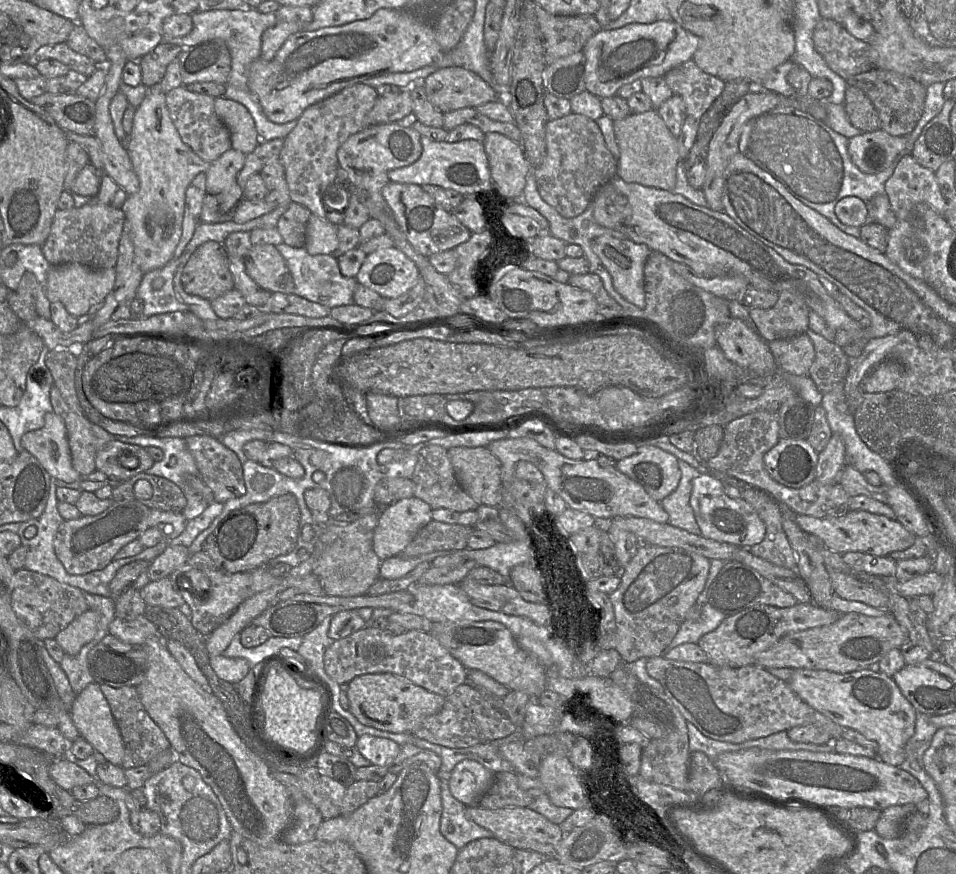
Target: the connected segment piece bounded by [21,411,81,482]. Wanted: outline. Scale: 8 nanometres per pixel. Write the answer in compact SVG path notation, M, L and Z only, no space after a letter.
M53 411L45 414L43 427L22 435L21 445L41 463L52 478L64 482L76 482L80 479L81 475L72 466L65 423Z

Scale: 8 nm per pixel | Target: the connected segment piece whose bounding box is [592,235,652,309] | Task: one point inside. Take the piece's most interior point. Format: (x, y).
(624, 259)

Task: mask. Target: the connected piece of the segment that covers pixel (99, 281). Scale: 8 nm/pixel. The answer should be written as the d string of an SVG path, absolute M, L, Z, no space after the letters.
M79 263L50 265L44 290L50 302L60 302L70 315L80 318L89 313L91 317L112 290L115 276L115 267L95 270Z

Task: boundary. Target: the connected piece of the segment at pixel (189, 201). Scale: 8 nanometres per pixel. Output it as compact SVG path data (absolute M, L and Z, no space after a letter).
M199 173L194 177L186 190L182 234L174 251L174 258L182 255L185 247L192 239L195 229L200 223L200 214L206 194L206 176L205 173Z

